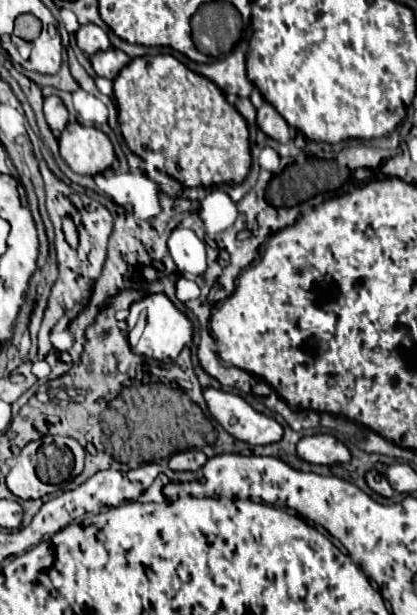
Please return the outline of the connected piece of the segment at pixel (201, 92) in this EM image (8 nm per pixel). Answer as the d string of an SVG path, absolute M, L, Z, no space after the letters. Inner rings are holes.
M156 55L156 57L136 57L136 59L132 59L120 71L120 75L114 79L114 99L116 105L118 105L118 123L120 123L120 131L122 131L122 137L124 137L126 145L130 147L132 153L136 153L144 161L152 163L162 173L174 177L176 181L180 181L186 187L212 187L212 185L224 185L224 183L240 185L246 179L246 175L250 171L250 143L248 143L246 121L240 117L240 113L230 103L226 103L224 95L220 93L220 89L216 89L216 85L212 81L208 81L206 77L196 75L194 71L184 67L176 57L172 57L172 55Z

